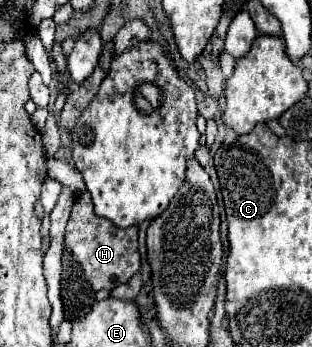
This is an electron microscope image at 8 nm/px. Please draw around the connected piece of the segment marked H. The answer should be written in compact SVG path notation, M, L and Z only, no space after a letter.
M83 192L71 210L67 222L65 244L71 248L71 254L83 264L87 280L95 290L113 290L119 284L129 282L141 268L141 254L137 248L137 228L117 228L109 220L99 218L93 212L93 202L87 192Z

